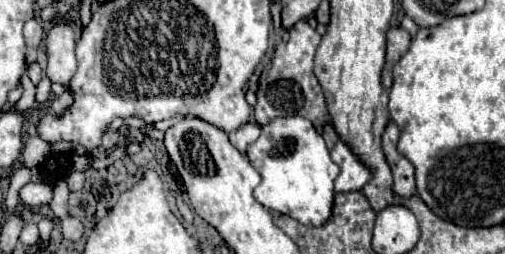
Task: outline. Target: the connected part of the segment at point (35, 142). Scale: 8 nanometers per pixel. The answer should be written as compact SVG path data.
M27 136L25 138L22 160L27 168L31 169L42 164L49 154L50 145L45 143L40 137Z

